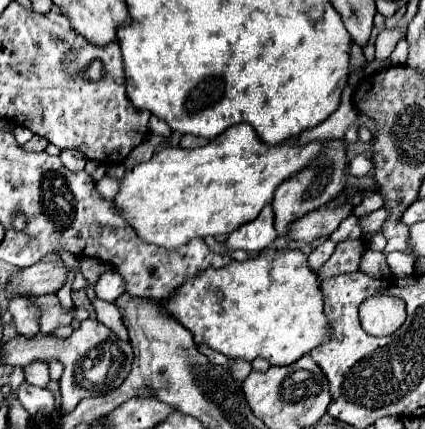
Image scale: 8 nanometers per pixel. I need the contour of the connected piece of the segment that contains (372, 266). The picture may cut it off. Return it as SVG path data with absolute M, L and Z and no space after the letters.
M366 251L361 259L359 271L363 271L365 275L373 277L373 279L385 279L391 275L387 263L385 263L385 255L379 251Z

